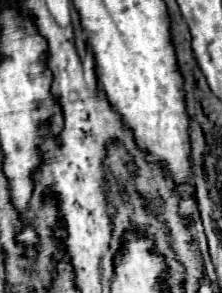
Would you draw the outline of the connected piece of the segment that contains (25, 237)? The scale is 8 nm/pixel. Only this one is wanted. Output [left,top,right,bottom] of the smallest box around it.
[18,228,36,256]

